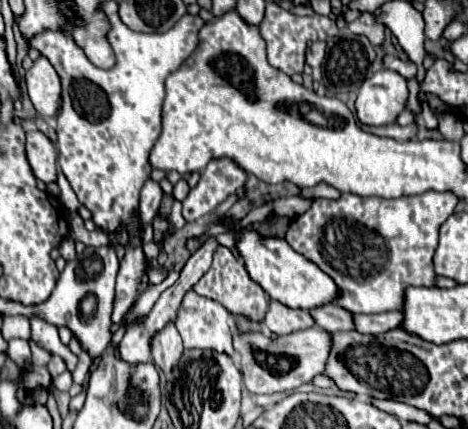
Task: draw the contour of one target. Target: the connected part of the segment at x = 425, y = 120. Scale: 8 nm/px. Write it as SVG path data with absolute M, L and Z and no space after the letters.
M419 94L419 101L422 104L422 113L420 116L420 121L422 121L422 125L429 130L437 129L438 120L436 114L429 107L424 94Z

